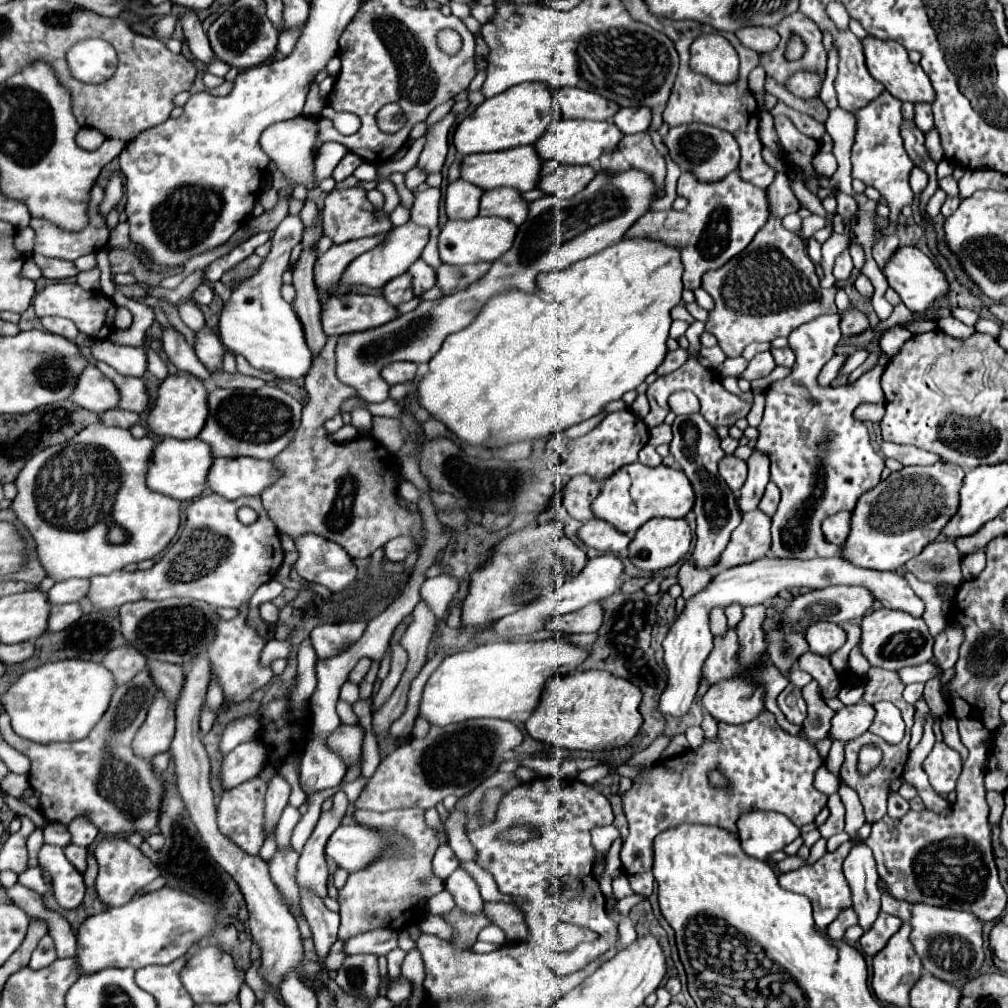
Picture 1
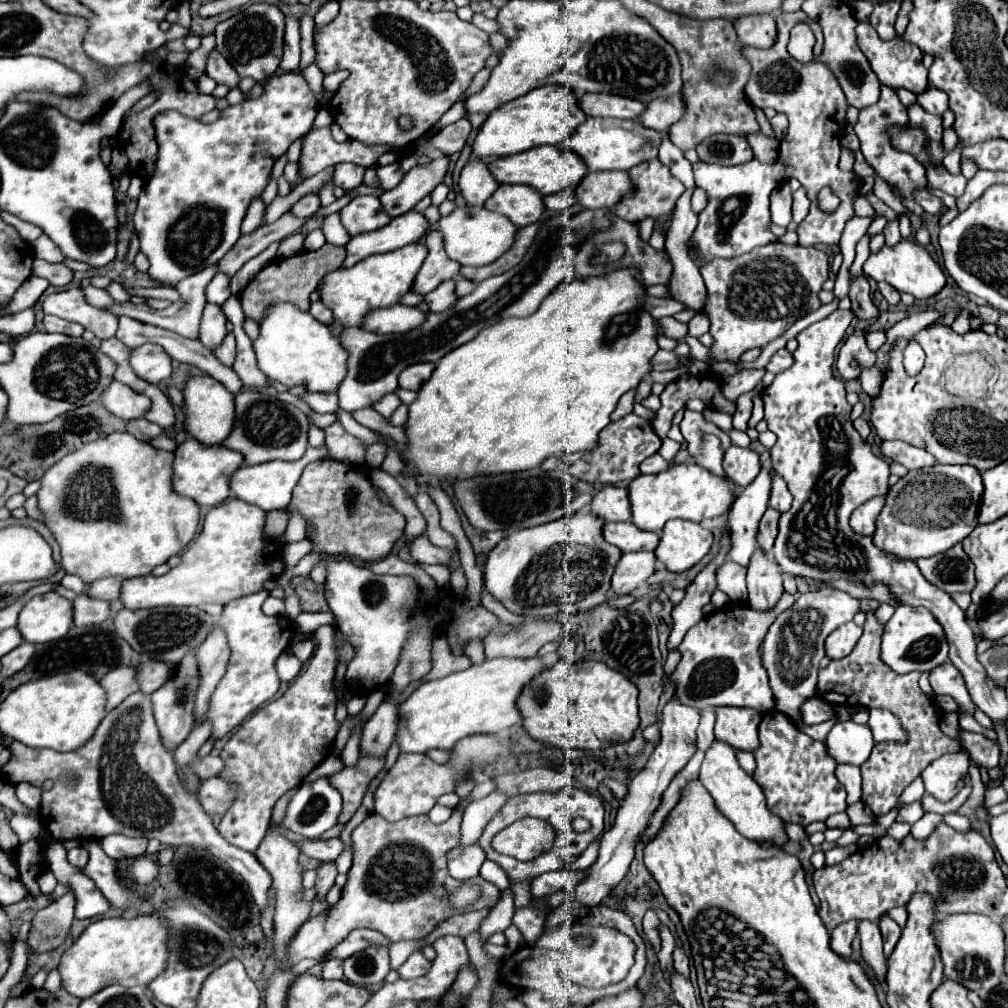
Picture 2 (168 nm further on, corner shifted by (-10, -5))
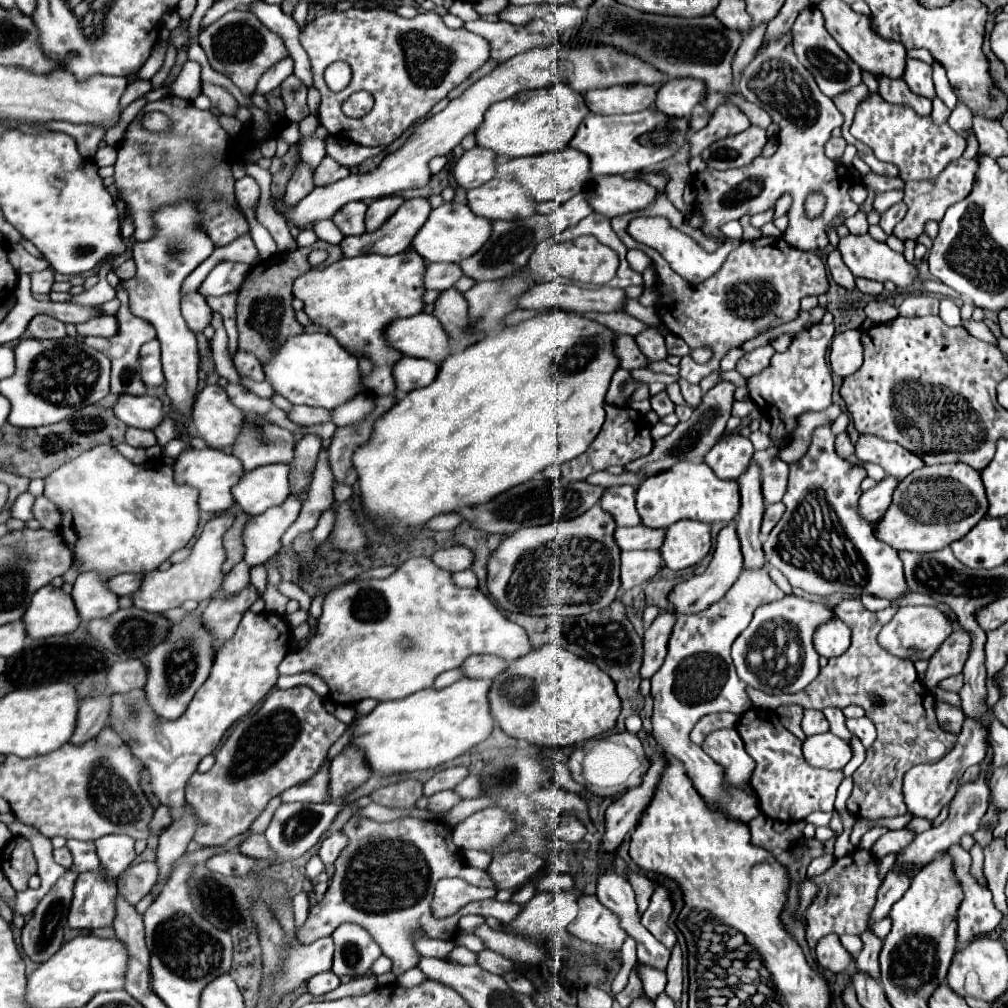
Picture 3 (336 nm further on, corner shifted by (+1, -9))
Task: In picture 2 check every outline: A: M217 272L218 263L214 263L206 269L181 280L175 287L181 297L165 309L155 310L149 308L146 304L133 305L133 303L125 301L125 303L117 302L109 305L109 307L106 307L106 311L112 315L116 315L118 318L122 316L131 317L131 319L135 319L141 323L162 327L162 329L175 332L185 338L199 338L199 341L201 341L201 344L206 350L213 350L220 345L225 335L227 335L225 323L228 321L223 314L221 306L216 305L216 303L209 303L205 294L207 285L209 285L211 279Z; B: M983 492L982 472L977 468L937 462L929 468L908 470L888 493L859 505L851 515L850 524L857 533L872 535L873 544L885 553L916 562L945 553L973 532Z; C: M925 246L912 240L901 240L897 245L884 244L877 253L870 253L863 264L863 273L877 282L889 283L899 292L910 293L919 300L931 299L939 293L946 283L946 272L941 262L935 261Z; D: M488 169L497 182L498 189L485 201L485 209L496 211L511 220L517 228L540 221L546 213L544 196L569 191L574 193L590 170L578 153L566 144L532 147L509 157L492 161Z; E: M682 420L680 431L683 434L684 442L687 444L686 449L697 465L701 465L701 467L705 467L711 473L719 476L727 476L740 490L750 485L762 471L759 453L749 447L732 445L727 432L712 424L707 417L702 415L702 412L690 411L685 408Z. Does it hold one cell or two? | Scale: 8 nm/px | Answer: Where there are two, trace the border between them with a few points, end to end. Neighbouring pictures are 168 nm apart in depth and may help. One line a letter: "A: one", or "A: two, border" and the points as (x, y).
A: two, border (208, 302), (202, 308), (198, 326), (199, 337)
B: two, border (886, 494), (883, 507), (875, 521), (873, 535)
C: one
D: two, border (499, 184), (528, 184), (533, 186), (543, 196)
E: two, border (731, 445), (724, 451), (721, 457), (724, 475)

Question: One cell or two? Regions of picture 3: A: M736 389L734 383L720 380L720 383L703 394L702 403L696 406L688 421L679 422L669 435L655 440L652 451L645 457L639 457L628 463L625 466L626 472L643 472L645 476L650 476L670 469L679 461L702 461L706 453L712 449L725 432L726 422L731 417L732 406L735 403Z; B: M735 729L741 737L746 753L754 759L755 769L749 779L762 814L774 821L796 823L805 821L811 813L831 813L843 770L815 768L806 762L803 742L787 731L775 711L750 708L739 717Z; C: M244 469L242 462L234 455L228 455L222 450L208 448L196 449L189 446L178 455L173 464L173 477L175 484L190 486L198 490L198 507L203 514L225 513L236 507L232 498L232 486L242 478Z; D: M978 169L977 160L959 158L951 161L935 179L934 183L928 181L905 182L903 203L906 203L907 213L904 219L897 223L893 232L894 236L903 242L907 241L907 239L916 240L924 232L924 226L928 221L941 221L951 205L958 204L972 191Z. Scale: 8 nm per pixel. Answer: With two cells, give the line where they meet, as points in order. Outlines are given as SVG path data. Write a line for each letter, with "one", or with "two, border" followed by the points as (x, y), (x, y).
A: one
B: one
C: one
D: one

